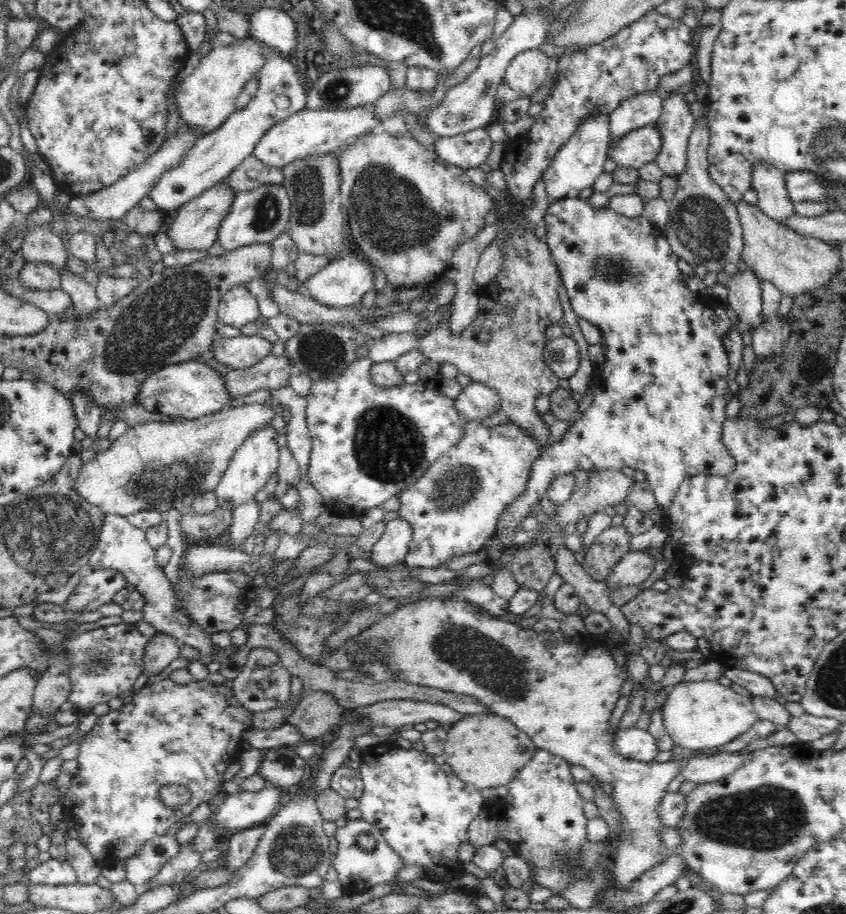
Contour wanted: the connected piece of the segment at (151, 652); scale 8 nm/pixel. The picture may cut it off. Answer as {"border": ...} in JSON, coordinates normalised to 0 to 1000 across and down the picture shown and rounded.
{"border":[[[186,690],[178,699],[174,699],[174,707],[168,720],[168,737],[175,741],[189,737],[210,720],[214,705],[204,696]]]}

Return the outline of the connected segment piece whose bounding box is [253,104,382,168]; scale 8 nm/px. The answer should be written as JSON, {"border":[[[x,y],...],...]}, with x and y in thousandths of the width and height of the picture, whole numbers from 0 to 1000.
{"border":[[[441,114],[421,116],[414,120],[364,120],[359,118],[319,140],[303,156],[299,170],[312,179],[335,184],[352,173],[395,166],[415,155],[416,152],[448,141],[450,133],[452,131],[447,131],[441,125]]]}

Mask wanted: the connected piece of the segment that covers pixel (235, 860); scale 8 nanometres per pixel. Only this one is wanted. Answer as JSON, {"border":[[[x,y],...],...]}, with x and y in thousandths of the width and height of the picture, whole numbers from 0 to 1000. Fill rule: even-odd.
{"border":[[[306,902],[275,911],[272,921],[270,921],[270,931],[265,934],[267,942],[270,942],[266,947],[274,953],[274,956],[286,951],[293,944],[293,941],[298,939],[313,906],[314,902]]]}

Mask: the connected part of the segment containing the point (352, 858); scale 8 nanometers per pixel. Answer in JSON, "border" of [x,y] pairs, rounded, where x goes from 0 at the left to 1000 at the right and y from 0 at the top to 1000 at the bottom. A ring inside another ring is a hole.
{"border":[[[416,892],[408,904],[400,905],[396,910],[396,917],[400,919],[401,928],[394,939],[392,947],[396,950],[408,976],[426,977],[428,974],[435,974],[436,972],[459,966],[466,963],[470,952],[478,949],[478,942],[456,922],[453,912],[441,902],[428,897],[423,892]],[[423,912],[440,912],[442,918],[444,918],[444,928],[437,930],[437,932],[428,930],[421,923]]]}

